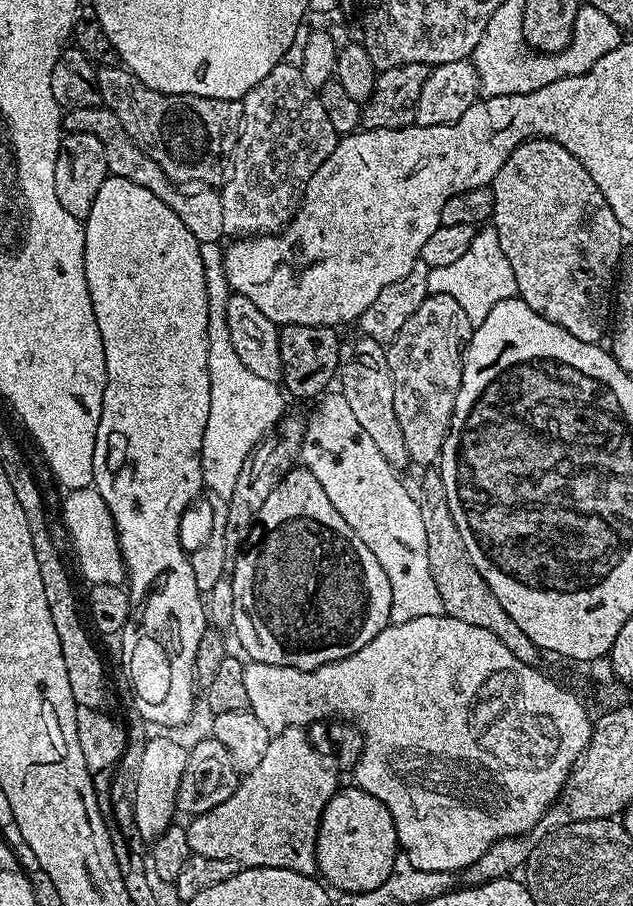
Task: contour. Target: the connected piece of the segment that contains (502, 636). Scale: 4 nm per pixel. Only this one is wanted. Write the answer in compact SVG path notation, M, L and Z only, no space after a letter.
M428 466L423 469L424 481L418 491L418 503L421 510L422 523L426 530L426 550L430 558L430 574L434 578L434 586L438 586L438 598L442 598L442 606L447 615L458 618L462 622L470 622L470 626L482 626L482 630L490 630L523 664L539 665L542 657L541 649L526 638L526 633L518 627L518 622L502 610L502 602L494 598L494 590L486 586L486 578L478 574L478 570L470 562L464 549L462 534L458 534L458 526L454 526L454 514L450 514L450 502L446 502L446 486L442 486L440 469Z

